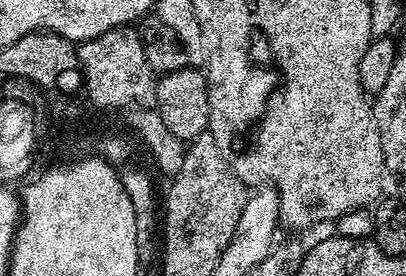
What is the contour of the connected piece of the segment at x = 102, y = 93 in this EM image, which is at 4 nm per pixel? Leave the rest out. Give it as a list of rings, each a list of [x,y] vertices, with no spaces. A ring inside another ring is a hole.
[[[131,25],[115,26],[102,36],[81,43],[78,48],[80,73],[86,84],[86,98],[95,104],[122,104],[132,98],[143,98],[146,103],[155,97],[156,73],[146,56],[139,29]]]

